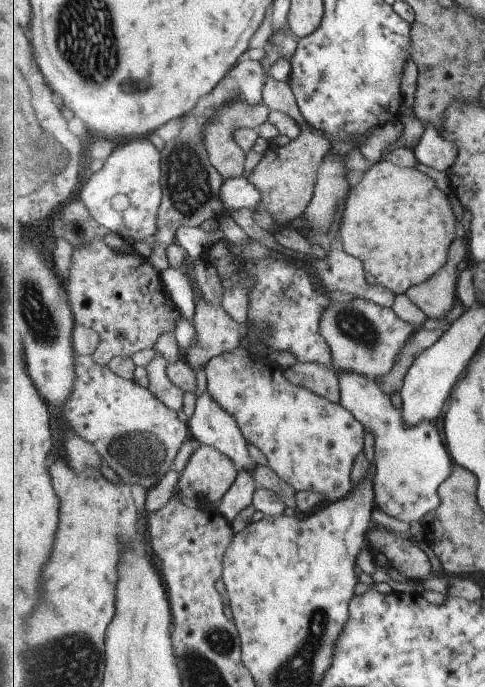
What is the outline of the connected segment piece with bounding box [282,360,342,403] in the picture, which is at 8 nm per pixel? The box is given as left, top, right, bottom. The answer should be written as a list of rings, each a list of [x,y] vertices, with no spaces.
[[[299,360],[282,372],[292,383],[305,387],[324,399],[339,403],[342,400],[338,372],[319,363]]]

